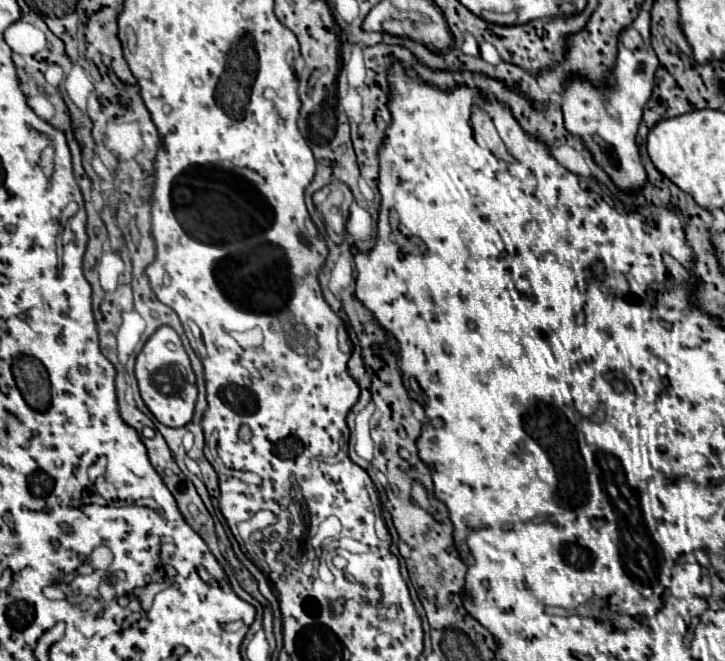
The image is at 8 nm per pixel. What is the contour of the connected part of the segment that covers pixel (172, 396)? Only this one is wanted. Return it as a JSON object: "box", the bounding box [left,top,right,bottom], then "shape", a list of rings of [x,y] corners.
{"box":[135,326,197,428],"shape":[[[161,326],[147,340],[141,354],[137,356],[135,376],[145,404],[161,424],[171,428],[181,428],[193,420],[193,410],[197,402],[197,380],[191,368],[191,360],[183,348],[183,342],[173,328]]]}

